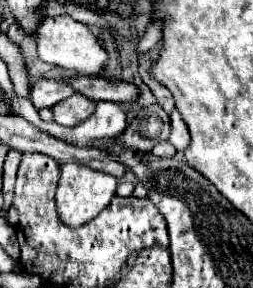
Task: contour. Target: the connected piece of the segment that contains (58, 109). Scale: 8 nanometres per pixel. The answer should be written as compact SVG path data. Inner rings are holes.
M73 93L69 99L59 101L51 111L55 123L65 127L75 127L95 111L95 103L91 99L85 99L85 95Z

